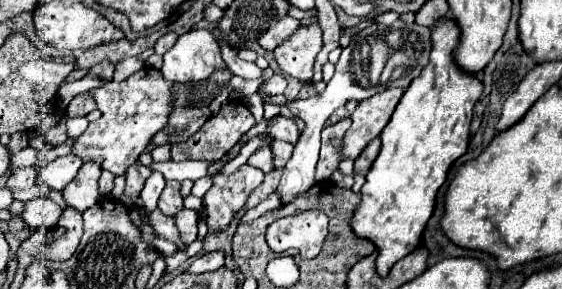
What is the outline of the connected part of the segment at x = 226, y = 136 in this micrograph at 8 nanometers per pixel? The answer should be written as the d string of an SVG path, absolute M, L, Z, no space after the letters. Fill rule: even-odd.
M228 101L216 115L212 115L202 127L200 131L196 131L188 141L184 143L176 143L170 145L170 159L172 161L184 161L184 159L200 159L200 161L216 161L222 155L226 155L236 141L254 125L254 117L252 113L246 109L246 105L242 101Z

